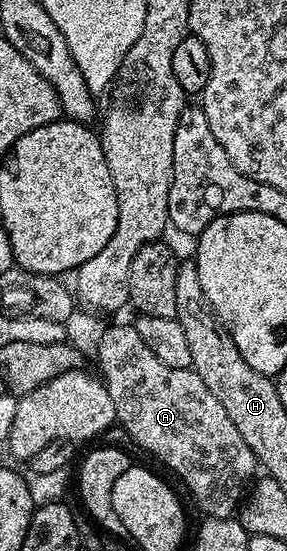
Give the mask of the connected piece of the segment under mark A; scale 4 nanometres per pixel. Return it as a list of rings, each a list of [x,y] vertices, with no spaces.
[[[143,338],[140,340],[129,340],[129,352],[115,352],[115,370],[113,372],[104,372],[101,374],[102,381],[105,383],[108,389],[108,394],[111,396],[112,402],[116,406],[116,414],[118,423],[122,425],[126,432],[147,452],[153,454],[157,459],[161,460],[171,471],[175,472],[187,486],[190,494],[193,496],[193,500],[196,506],[201,510],[201,514],[211,518],[230,518],[238,509],[250,482],[254,479],[255,468],[258,467],[258,460],[251,452],[251,448],[248,447],[247,442],[243,439],[243,436],[239,433],[239,428],[235,427],[234,421],[231,420],[231,416],[228,415],[226,408],[223,404],[220,404],[211,393],[211,388],[208,388],[202,378],[197,374],[197,371],[190,369],[177,369],[170,368],[159,359],[159,356],[155,352],[148,348],[144,343]]]

